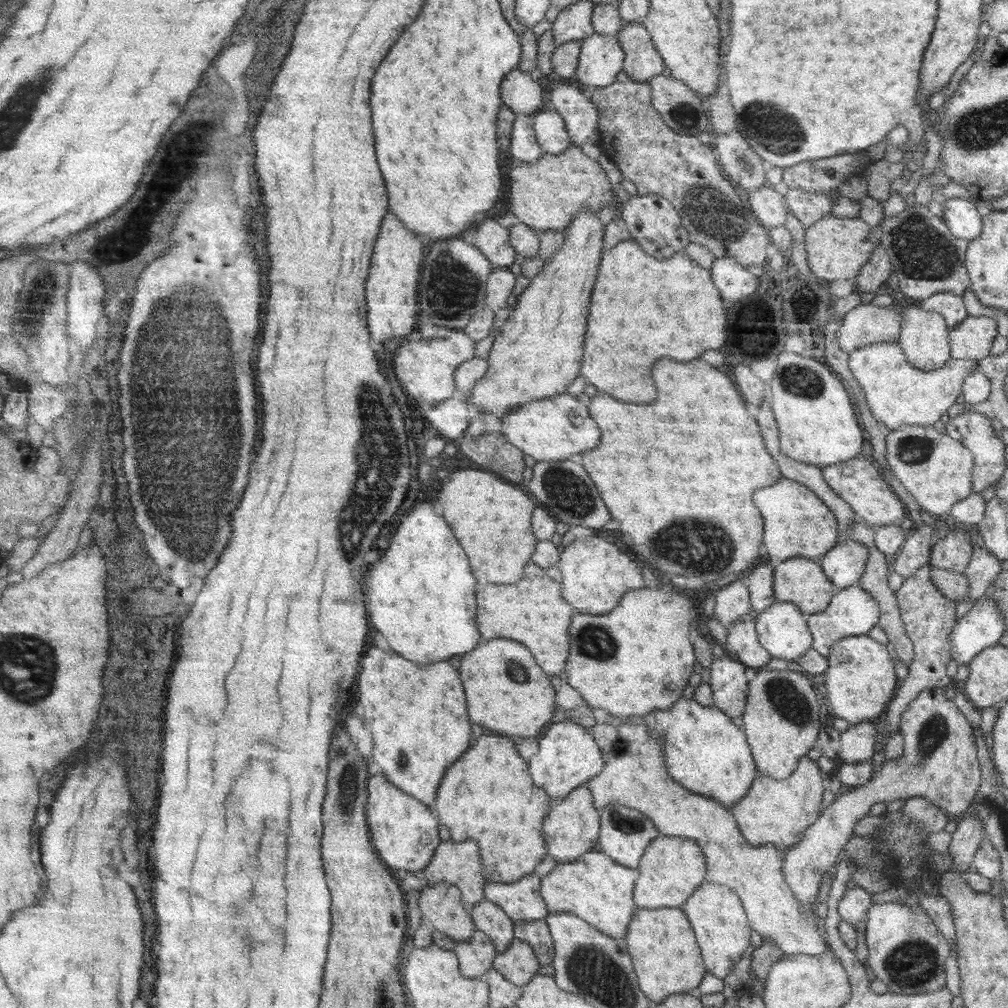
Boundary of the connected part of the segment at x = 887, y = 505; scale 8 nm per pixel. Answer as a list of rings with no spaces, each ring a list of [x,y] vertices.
[[[855,457],[846,462],[825,466],[821,471],[827,485],[842,500],[845,500],[857,514],[857,518],[864,521],[869,527],[902,523],[905,519],[904,503],[889,486],[884,474],[879,471],[874,462]]]

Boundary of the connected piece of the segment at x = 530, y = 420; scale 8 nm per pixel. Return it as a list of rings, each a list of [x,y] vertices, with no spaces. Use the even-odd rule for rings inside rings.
[[[565,392],[550,399],[521,404],[512,414],[503,416],[501,432],[536,461],[570,460],[602,444],[603,432],[592,414],[586,402]]]

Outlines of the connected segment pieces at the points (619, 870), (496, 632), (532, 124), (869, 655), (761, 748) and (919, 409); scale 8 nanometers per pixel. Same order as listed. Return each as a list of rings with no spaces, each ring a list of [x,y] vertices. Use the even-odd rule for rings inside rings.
[[[603,850],[592,851],[574,862],[560,862],[552,874],[544,876],[543,895],[551,913],[564,911],[577,914],[602,932],[627,940],[638,907],[635,890],[640,878],[640,869],[620,864]]]
[[[534,562],[526,567],[525,576],[518,584],[488,583],[486,586],[482,584],[478,588],[478,602],[480,602],[478,612],[480,612],[479,628],[484,638],[486,640],[503,638],[522,642],[538,656],[538,664],[546,668],[546,674],[550,678],[565,674],[570,658],[570,626],[574,614],[578,611],[570,602],[566,602],[564,588],[565,585],[561,581],[554,580],[554,577],[550,576],[548,569],[541,568]]]
[[[517,115],[513,143],[510,148],[511,154],[517,161],[536,164],[546,153],[545,148],[539,143],[537,135],[537,115]]]
[[[868,635],[848,636],[837,640],[831,646],[827,661],[829,665],[824,673],[824,687],[828,693],[825,701],[834,709],[833,714],[847,720],[850,724],[865,721],[874,722],[880,719],[898,688],[895,658],[890,655],[886,645],[878,643]]]
[[[763,667],[749,686],[742,728],[757,763],[757,772],[784,780],[794,772],[798,761],[816,746],[820,734],[821,700],[809,675],[797,668],[779,670]]]
[[[880,342],[850,353],[849,367],[864,388],[873,417],[894,431],[907,424],[932,427],[956,403],[956,398],[962,394],[964,378],[979,368],[979,361],[951,358],[942,368],[926,372],[914,368],[905,359],[899,343]]]

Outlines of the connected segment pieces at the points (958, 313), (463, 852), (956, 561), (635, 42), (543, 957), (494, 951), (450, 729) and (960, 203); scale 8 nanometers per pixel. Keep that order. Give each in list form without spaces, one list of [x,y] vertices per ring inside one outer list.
[[[950,292],[933,294],[925,298],[919,307],[922,310],[941,314],[945,318],[945,323],[949,331],[952,328],[956,328],[968,315],[963,296],[958,296]]]
[[[454,840],[444,841],[437,848],[437,854],[422,876],[430,884],[434,885],[444,881],[457,884],[462,889],[463,900],[468,908],[474,907],[487,899],[485,888],[488,880],[485,875],[481,844],[478,844],[478,842],[472,841],[458,844]]]
[[[948,532],[944,538],[932,544],[929,566],[964,574],[974,545],[962,532]]]
[[[625,20],[625,27],[618,36],[627,52],[625,72],[632,76],[634,81],[651,83],[656,76],[664,74],[667,66],[665,57],[658,50],[657,44],[644,22],[627,22]]]
[[[546,919],[515,921],[515,932],[518,939],[533,945],[542,965],[554,964],[557,958],[557,944]]]
[[[478,928],[470,940],[459,941],[455,951],[461,960],[461,971],[471,979],[486,978],[500,953],[493,938]]]
[[[372,648],[362,668],[360,700],[376,738],[372,760],[380,762],[383,773],[404,792],[434,809],[446,772],[470,750],[474,740],[461,669],[452,662],[418,664],[396,650],[382,648]]]
[[[952,198],[941,203],[943,221],[956,238],[971,241],[980,236],[983,224],[980,213],[972,201]]]

